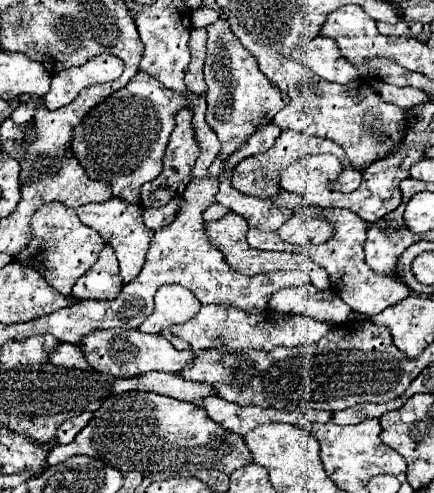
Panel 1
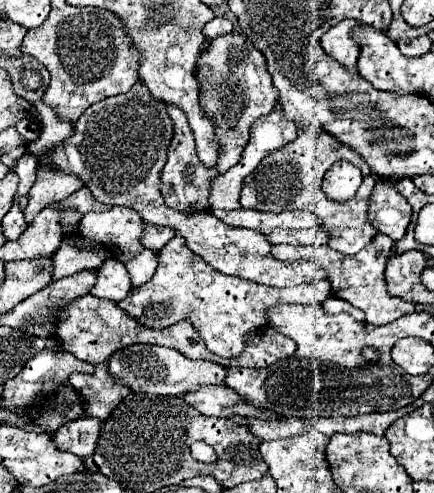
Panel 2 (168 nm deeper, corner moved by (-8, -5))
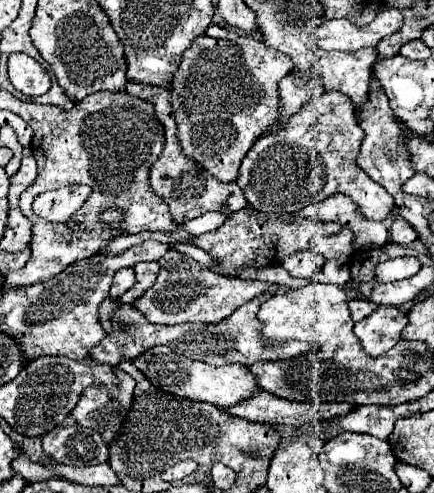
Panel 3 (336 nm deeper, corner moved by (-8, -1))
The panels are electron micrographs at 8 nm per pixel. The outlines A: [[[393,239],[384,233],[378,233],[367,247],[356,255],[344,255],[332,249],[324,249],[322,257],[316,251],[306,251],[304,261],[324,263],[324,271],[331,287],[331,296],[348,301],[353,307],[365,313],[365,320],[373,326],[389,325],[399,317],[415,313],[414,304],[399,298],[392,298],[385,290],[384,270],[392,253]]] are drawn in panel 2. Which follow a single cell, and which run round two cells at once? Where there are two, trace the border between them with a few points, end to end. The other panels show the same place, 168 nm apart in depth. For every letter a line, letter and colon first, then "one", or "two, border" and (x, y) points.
A: one

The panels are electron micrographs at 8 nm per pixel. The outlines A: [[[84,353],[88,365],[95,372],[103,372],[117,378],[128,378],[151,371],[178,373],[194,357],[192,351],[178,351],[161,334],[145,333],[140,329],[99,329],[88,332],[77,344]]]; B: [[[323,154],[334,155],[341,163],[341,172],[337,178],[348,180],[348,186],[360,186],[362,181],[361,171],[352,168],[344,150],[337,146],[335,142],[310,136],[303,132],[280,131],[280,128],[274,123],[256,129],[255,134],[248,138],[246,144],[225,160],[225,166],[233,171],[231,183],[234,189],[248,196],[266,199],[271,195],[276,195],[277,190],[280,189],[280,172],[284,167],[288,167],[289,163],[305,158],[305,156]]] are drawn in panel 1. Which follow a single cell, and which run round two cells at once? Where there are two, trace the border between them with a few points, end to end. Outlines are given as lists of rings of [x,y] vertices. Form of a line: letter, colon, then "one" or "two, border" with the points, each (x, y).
A: one
B: two, border (281, 131), (267, 150), (244, 157), (231, 169)

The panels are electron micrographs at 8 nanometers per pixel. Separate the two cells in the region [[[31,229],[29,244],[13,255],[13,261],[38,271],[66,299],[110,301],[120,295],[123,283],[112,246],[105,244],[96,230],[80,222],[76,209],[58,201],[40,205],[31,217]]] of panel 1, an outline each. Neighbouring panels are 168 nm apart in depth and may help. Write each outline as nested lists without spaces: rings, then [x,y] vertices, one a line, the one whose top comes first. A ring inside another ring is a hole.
[[[52,201],[36,209],[31,217],[31,240],[26,247],[13,255],[13,261],[25,264],[41,274],[45,282],[64,298],[71,298],[72,288],[104,249],[102,236],[78,219],[76,209],[62,202]]]
[[[105,244],[96,262],[75,282],[71,297],[76,301],[115,300],[122,291],[119,265],[112,246]]]

